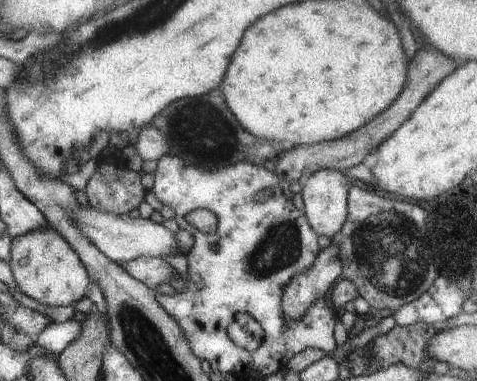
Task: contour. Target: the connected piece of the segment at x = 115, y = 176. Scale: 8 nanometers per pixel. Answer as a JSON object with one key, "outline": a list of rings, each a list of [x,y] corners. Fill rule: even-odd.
{"outline":[[[98,159],[97,163],[98,167],[86,184],[85,190],[89,204],[94,209],[110,212],[111,214],[127,213],[127,211],[130,212],[133,207],[137,207],[143,201],[145,189],[141,185],[141,175],[127,169],[123,159],[119,159],[115,165],[107,163],[107,161],[100,161],[100,159]]]}

